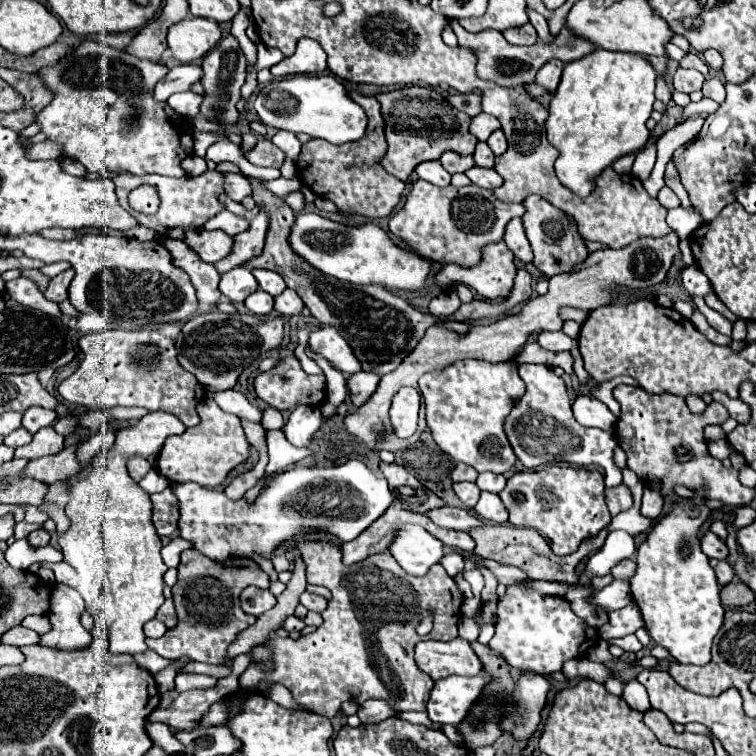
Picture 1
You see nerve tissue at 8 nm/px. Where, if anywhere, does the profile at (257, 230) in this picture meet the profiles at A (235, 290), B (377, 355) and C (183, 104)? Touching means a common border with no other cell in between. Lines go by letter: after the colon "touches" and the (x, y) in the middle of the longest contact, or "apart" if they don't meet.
A: touches (231, 269)
B: touches (265, 236)
C: apart

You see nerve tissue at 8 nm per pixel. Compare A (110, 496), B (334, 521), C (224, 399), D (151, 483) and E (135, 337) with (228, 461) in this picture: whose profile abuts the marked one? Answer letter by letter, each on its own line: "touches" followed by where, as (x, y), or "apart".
A: touches (169, 437)
B: touches (196, 483)
C: touches (223, 409)
D: touches (162, 475)
E: touches (198, 415)

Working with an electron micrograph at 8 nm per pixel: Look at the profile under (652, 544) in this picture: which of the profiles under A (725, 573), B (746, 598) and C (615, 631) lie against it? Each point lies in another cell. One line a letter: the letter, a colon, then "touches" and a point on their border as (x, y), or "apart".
A: touches (714, 573)
B: touches (720, 599)
C: touches (639, 610)

